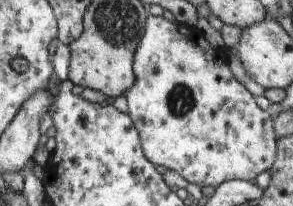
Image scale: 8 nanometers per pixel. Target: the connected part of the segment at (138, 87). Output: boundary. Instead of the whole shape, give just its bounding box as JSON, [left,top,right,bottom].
[123,16,277,188]

